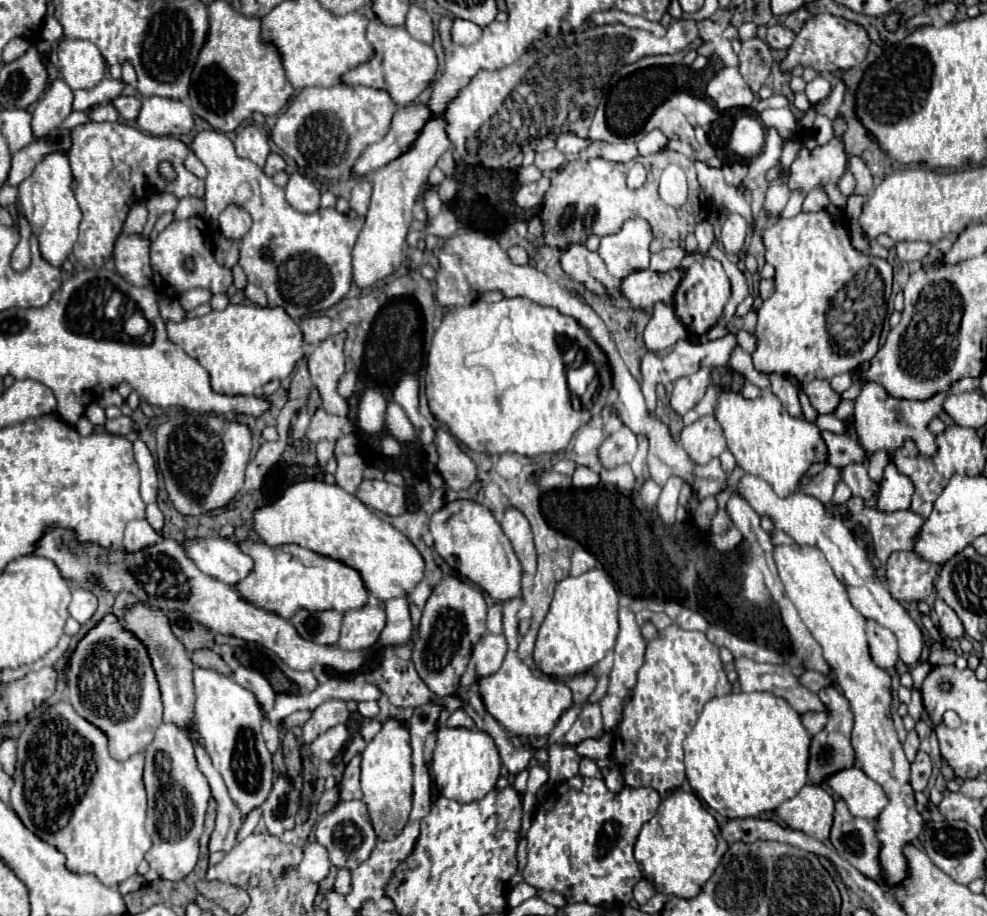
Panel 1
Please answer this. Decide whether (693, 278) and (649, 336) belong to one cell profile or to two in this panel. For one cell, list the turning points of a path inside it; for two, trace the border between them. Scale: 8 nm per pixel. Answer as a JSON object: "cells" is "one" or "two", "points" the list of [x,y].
{"cells":"two","points":[[673,306],[676,315],[684,324],[684,327],[686,328],[686,331],[688,331],[690,338]]}

